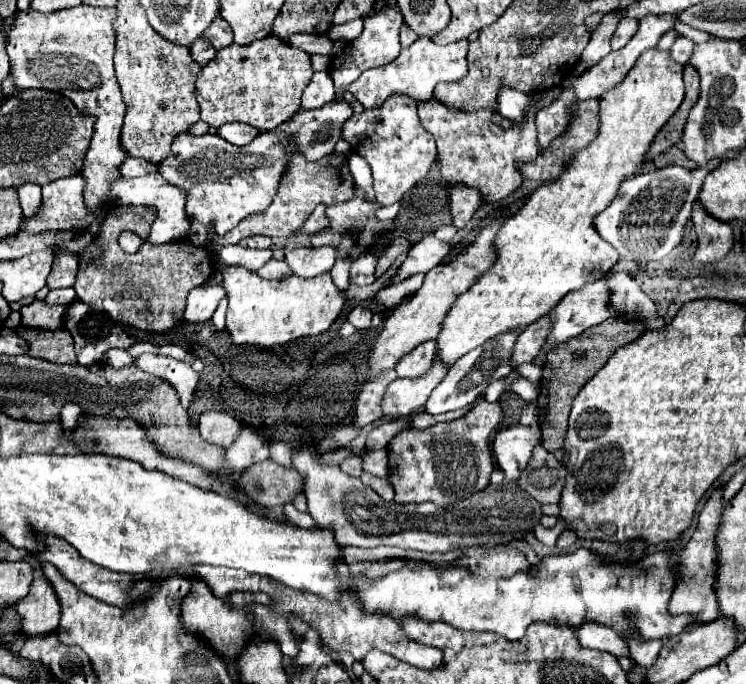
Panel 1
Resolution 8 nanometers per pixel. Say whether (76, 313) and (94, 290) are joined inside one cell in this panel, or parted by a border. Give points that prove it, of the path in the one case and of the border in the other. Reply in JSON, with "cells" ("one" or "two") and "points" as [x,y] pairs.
{"cells":"two","points":[[77,299],[88,304],[95,312],[108,314],[113,320],[124,325]]}

